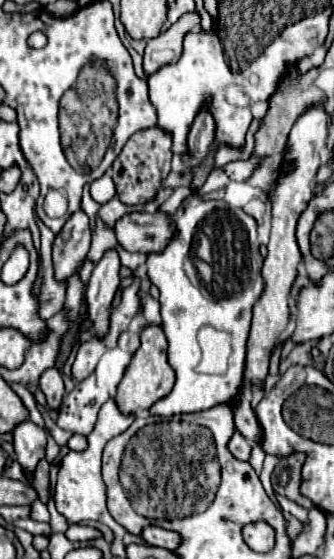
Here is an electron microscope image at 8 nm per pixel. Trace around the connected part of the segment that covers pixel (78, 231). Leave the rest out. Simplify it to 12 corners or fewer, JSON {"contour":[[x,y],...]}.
{"contour":[[83,211],[53,241],[55,279],[69,281],[91,247]]}

